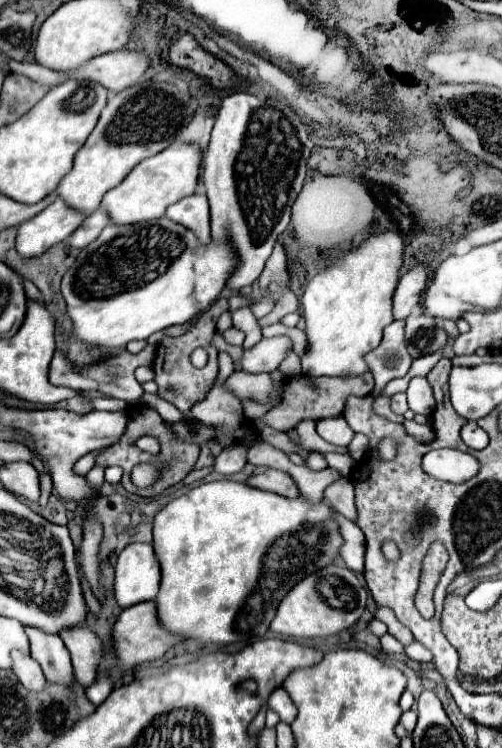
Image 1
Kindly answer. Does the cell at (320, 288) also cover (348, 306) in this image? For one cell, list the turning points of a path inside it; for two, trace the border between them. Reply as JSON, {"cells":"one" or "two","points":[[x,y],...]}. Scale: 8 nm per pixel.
{"cells":"one","points":[[335,291]]}

